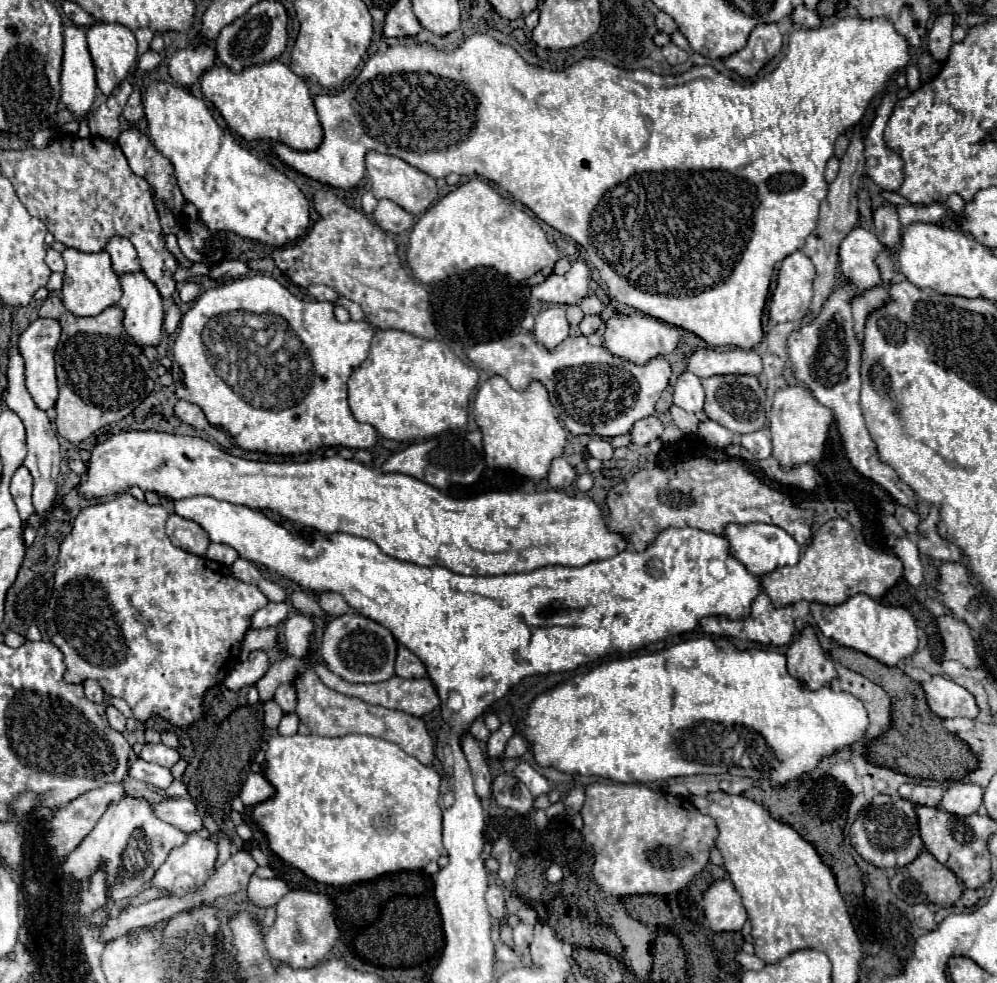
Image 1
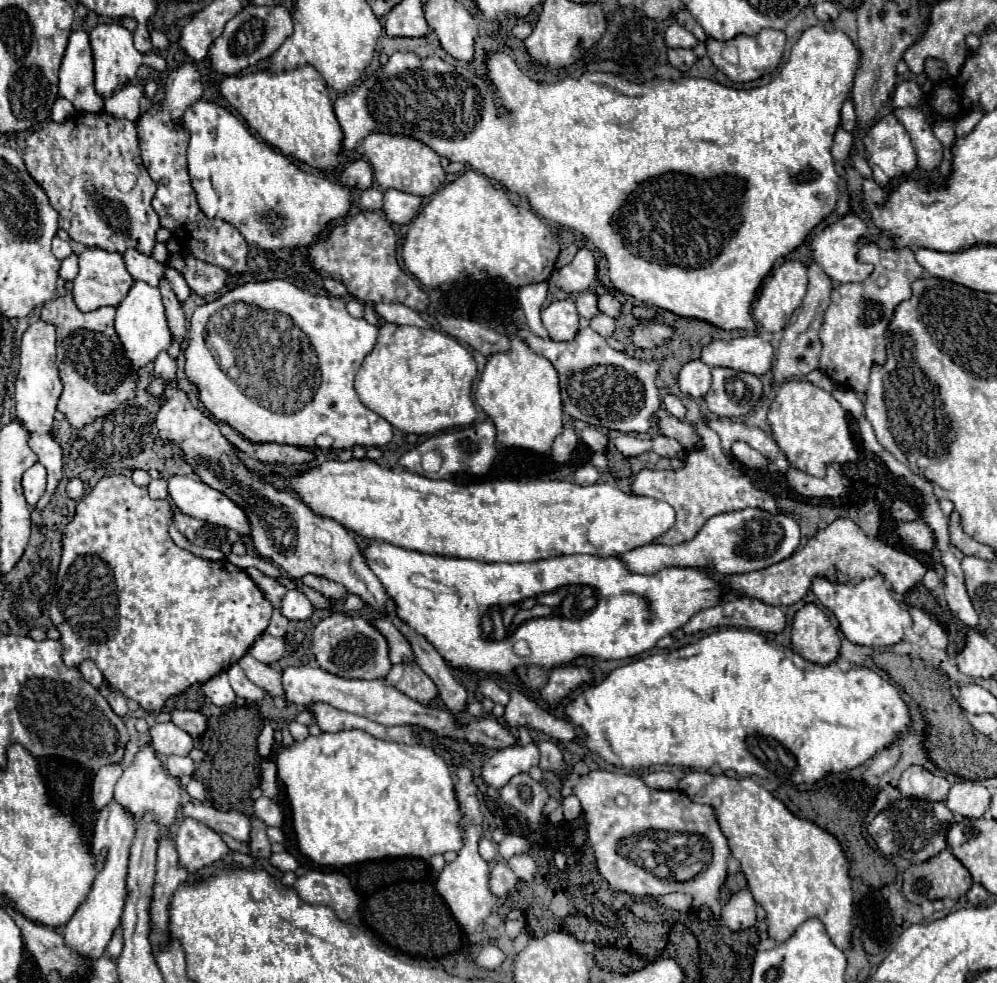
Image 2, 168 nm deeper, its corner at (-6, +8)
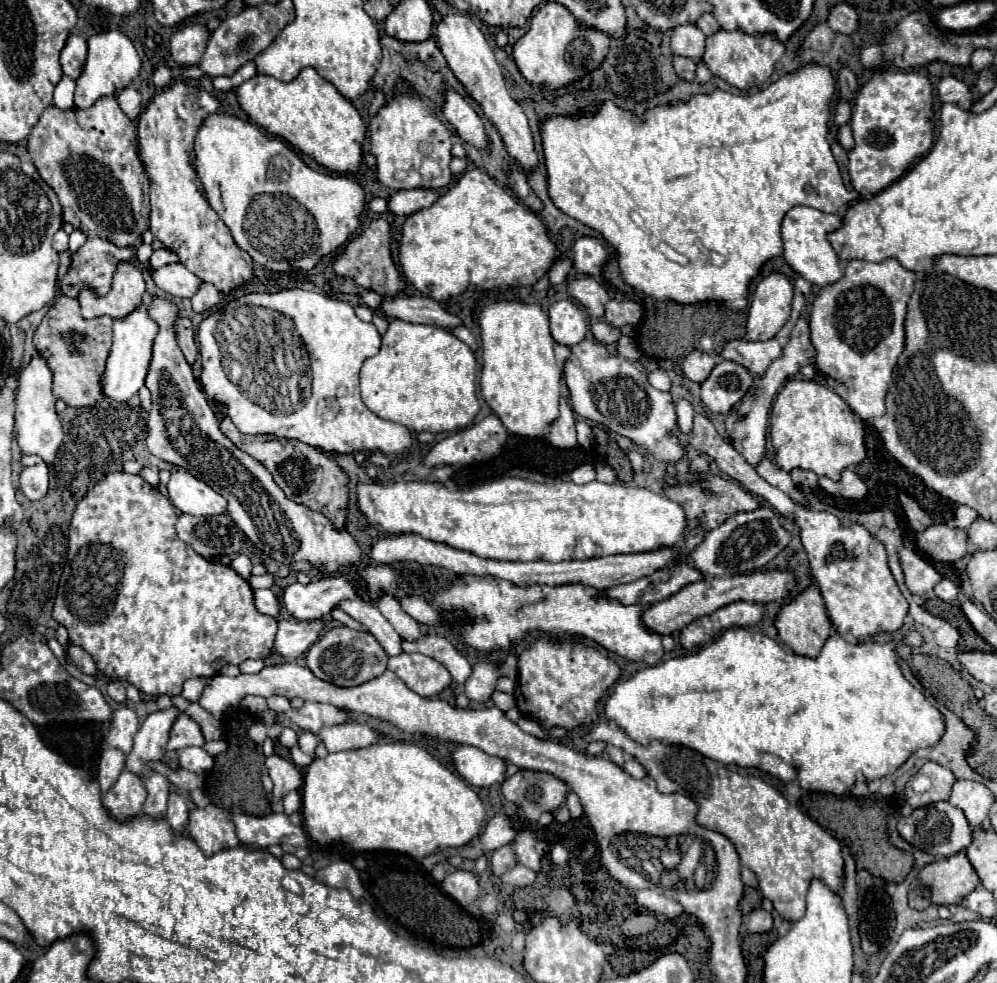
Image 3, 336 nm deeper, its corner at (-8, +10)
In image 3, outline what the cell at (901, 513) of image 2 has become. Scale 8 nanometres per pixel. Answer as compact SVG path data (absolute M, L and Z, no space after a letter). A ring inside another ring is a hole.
M902 495L902 497L900 497L900 503L902 503L902 509L904 509L906 517L908 517L908 523L910 523L912 531L922 533L924 529L928 529L928 527L932 525L930 515L918 505L918 501L914 501L914 499L908 497L908 495Z

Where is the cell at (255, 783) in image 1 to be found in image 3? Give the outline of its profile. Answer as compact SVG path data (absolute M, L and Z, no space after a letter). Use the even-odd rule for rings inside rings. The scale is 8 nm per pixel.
M290 791L288 795L284 795L284 811L288 815L292 815L294 811L298 811L300 805L302 805L302 801L300 801L300 793L298 791Z

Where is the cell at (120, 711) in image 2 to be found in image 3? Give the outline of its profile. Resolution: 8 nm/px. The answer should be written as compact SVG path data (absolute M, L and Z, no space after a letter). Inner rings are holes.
M112 681L108 683L108 695L116 701L116 703L124 703L126 701L126 687L122 681Z

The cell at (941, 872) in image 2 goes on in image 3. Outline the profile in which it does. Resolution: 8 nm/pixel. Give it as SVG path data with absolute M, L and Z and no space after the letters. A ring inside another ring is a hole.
M960 851L948 859L940 859L940 861L926 865L918 873L918 877L912 881L910 891L908 891L908 905L918 911L928 909L930 905L958 905L958 901L962 901L978 885L980 885L980 879L978 879L974 867L970 865L966 853Z

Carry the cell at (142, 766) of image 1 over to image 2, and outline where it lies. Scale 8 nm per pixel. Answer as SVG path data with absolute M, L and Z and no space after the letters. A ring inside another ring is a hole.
M170 755L170 757L164 761L164 767L166 767L166 771L168 771L172 777L182 777L182 775L192 775L192 773L194 773L194 761L192 761L190 757Z

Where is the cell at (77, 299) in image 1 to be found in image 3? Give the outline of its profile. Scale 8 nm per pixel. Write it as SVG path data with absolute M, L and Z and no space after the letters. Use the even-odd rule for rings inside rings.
M120 263L114 273L112 289L108 295L98 299L90 289L82 289L78 301L84 319L94 319L102 315L108 315L112 319L122 319L126 317L126 313L132 313L134 309L138 309L138 305L142 305L144 293L146 293L146 283L142 271L132 263Z

